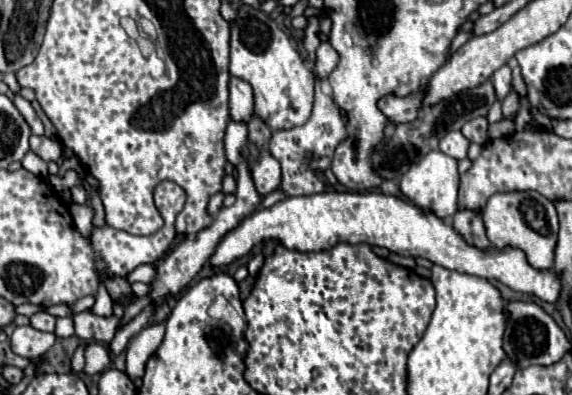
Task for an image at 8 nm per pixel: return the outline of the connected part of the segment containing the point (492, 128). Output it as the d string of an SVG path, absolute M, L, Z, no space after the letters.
M503 119L495 124L490 124L488 128L488 135L491 139L508 137L512 135L515 131L514 123L508 119Z

